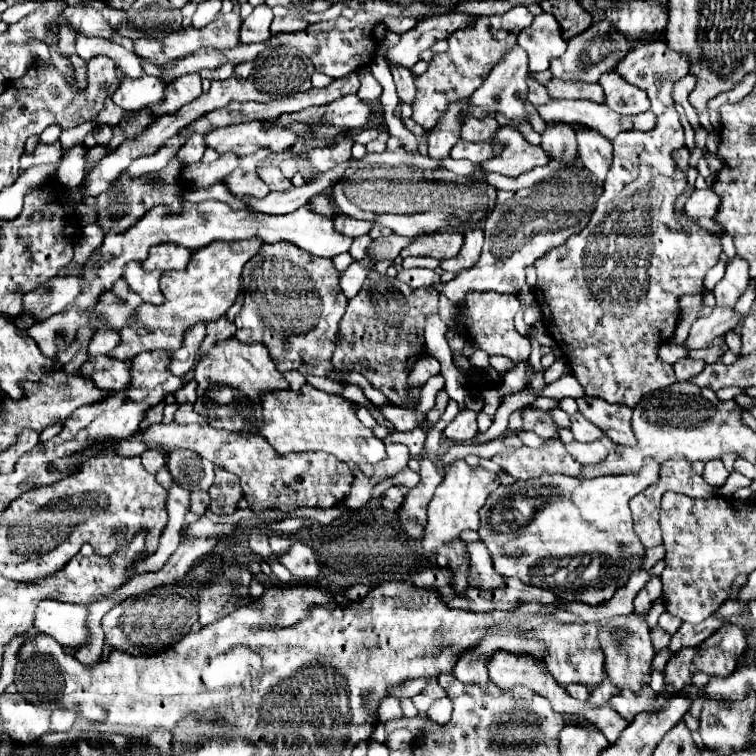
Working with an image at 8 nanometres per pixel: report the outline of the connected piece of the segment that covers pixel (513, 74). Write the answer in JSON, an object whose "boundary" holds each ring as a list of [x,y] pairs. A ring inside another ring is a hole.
{"boundary":[[[515,46],[513,50],[509,50],[503,60],[499,62],[499,66],[495,66],[493,74],[489,74],[487,82],[483,82],[483,86],[479,90],[475,90],[475,94],[471,96],[469,100],[469,106],[471,106],[471,114],[469,116],[475,116],[475,118],[483,118],[487,114],[493,114],[493,112],[503,112],[507,118],[527,118],[527,112],[523,108],[523,104],[527,102],[527,74],[529,74],[529,68],[527,68],[527,52],[521,48],[521,46]]]}

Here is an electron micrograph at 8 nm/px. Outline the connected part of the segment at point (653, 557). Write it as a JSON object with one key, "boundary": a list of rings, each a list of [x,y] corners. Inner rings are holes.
{"boundary":[[[663,544],[657,546],[657,548],[647,550],[647,556],[643,558],[643,566],[645,566],[645,570],[651,570],[653,564],[655,564],[657,560],[663,560],[663,558],[665,558],[665,546],[663,546]]]}

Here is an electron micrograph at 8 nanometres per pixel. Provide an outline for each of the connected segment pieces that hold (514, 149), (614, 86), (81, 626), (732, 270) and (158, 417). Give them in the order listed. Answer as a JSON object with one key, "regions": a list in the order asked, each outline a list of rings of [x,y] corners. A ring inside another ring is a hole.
{"regions":[[[[505,126],[501,130],[501,134],[503,134],[503,140],[507,142],[507,146],[501,150],[499,156],[481,164],[485,172],[497,172],[497,174],[503,174],[503,176],[517,178],[519,174],[529,172],[535,166],[545,166],[551,160],[541,146],[529,144],[519,134],[517,128]]],[[[607,72],[599,78],[599,84],[605,92],[605,104],[623,116],[643,114],[649,110],[649,98],[647,94],[629,84],[625,78],[621,78],[617,72]]],[[[43,600],[35,608],[33,628],[55,638],[61,646],[79,648],[89,642],[85,628],[85,606],[71,606],[65,602]]],[[[735,256],[727,262],[727,270],[721,282],[717,282],[713,294],[717,298],[717,306],[735,306],[739,296],[745,292],[749,284],[749,266],[743,258]]],[[[159,402],[157,406],[153,406],[153,408],[147,412],[147,416],[145,416],[143,424],[139,424],[139,430],[143,430],[143,432],[145,432],[151,424],[161,422],[161,420],[163,420],[163,408],[165,408],[165,402]]]]}

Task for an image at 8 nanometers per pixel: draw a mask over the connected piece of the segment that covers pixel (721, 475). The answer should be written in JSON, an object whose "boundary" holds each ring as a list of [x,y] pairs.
{"boundary":[[[713,460],[713,462],[707,462],[705,464],[705,470],[703,470],[703,478],[707,480],[707,484],[711,484],[713,488],[721,488],[727,480],[729,472],[725,470],[723,462],[721,460]]]}

